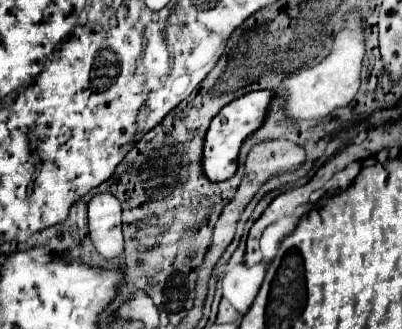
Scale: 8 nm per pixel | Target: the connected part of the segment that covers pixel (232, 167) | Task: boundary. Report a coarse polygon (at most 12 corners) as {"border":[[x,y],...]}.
{"border":[[273,90],[227,104],[205,136],[203,170],[237,172],[241,144],[265,122]]}

